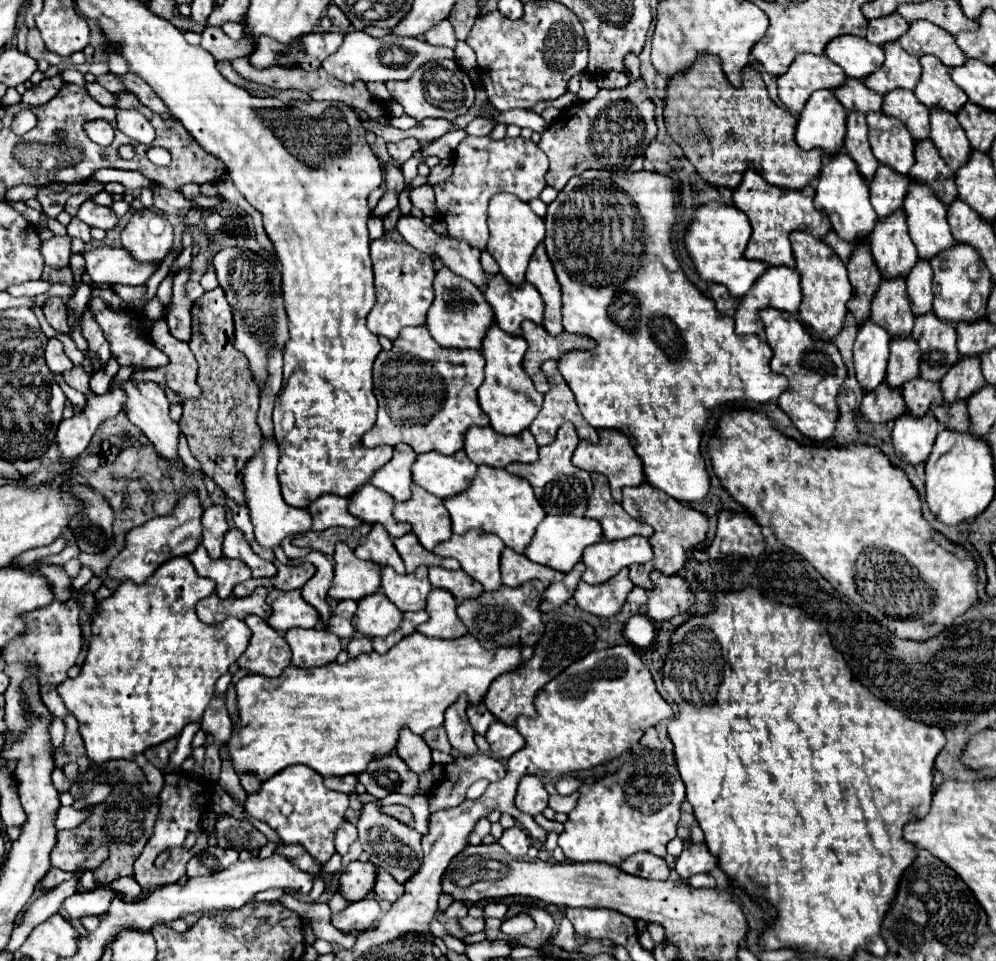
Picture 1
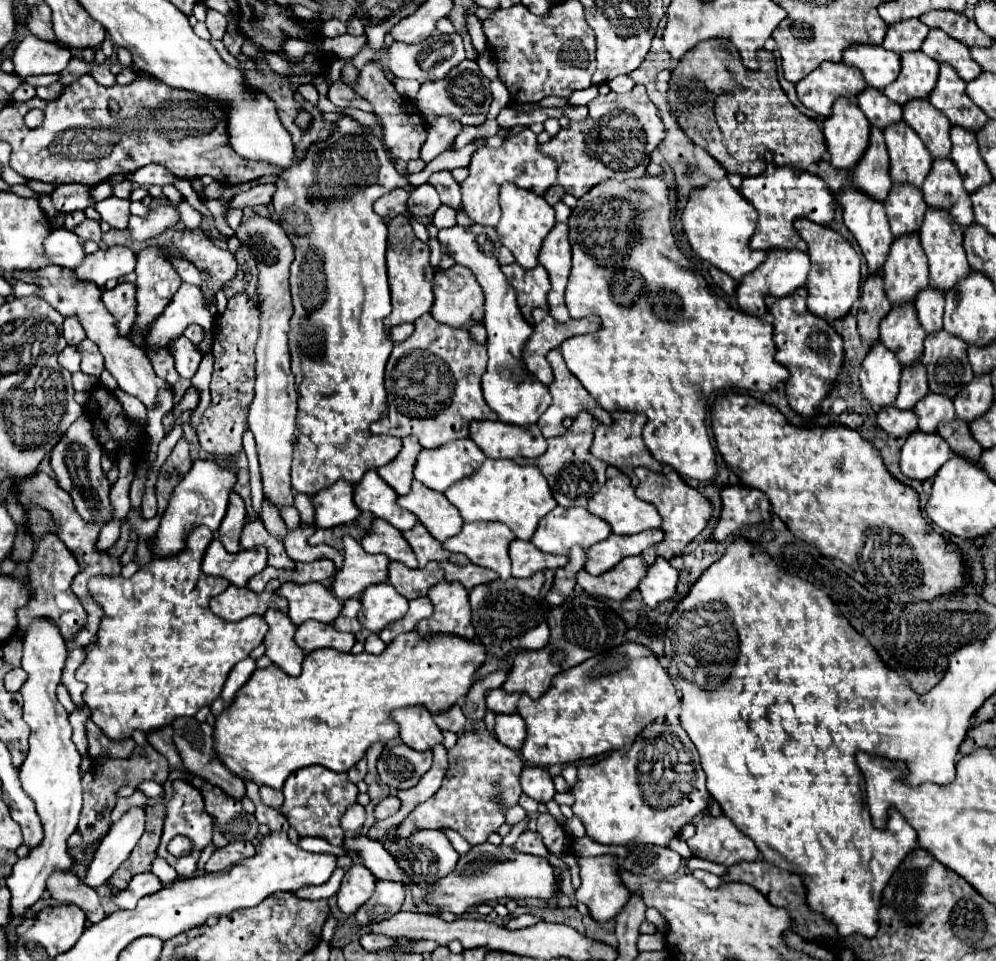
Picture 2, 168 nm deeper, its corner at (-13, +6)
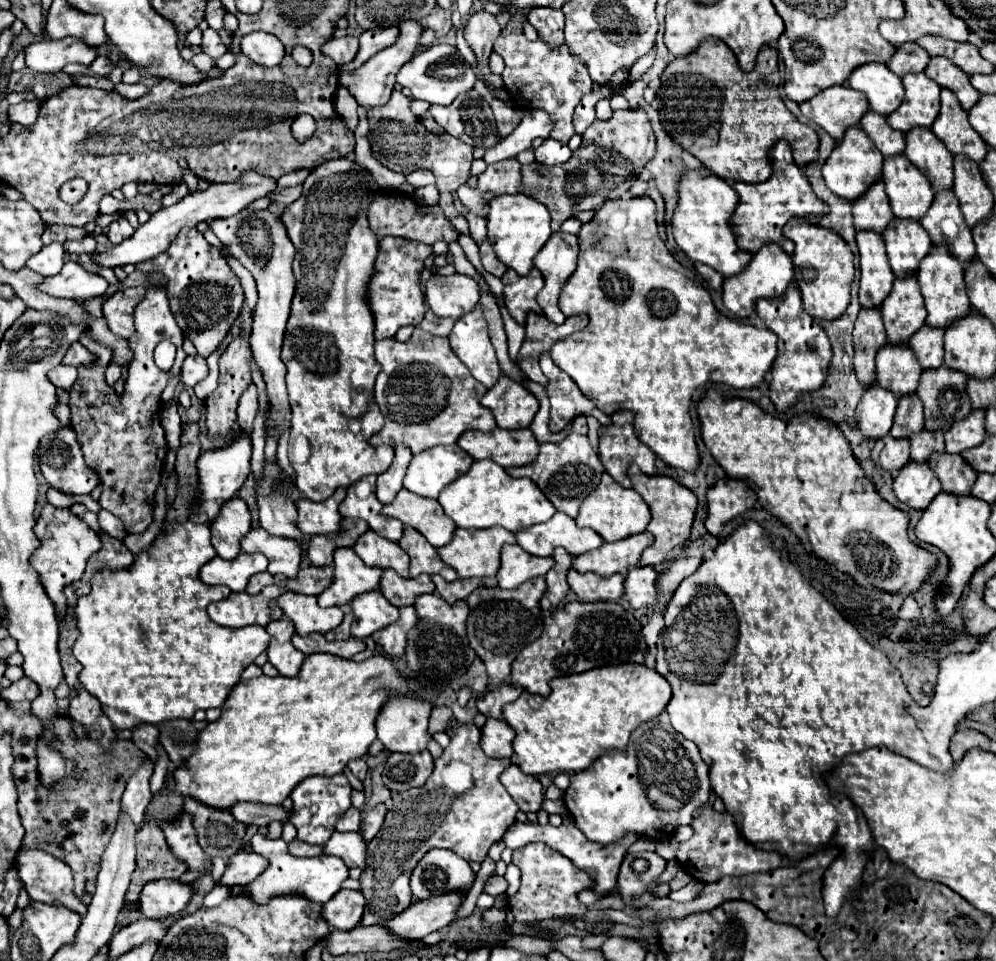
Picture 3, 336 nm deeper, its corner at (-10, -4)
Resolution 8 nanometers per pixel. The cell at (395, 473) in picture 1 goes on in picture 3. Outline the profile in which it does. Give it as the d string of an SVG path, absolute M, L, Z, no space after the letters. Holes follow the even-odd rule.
M406 444L394 446L394 452L396 456L394 456L392 466L384 474L380 474L376 482L376 496L382 504L390 504L396 498L396 494L402 490L402 480L412 460L412 452L410 448L406 448Z

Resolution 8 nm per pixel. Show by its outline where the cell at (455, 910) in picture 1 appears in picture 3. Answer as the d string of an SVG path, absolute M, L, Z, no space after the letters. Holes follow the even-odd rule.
M492 907L483 913L483 921L488 924L502 924L506 919L507 909Z

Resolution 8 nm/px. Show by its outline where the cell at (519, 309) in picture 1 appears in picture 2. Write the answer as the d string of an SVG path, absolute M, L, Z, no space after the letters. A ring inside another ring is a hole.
M517 262L501 266L501 270L517 294L517 304L521 308L521 314L525 316L525 320L529 324L533 324L531 310L533 308L543 308L543 310L549 308L547 292L549 292L551 284L549 284L547 270L541 264L535 266L533 270L525 270Z

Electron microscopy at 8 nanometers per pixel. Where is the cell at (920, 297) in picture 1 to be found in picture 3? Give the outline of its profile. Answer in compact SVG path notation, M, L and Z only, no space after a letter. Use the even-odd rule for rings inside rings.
M924 324L908 340L908 346L918 356L922 368L938 368L938 366L942 366L942 356L944 356L942 336L944 336L942 328L932 328L932 326Z

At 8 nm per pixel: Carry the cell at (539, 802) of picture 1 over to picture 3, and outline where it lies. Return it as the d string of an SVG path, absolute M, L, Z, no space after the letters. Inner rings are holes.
M512 764L502 776L502 784L506 786L508 794L514 798L514 802L520 806L522 812L538 812L542 810L544 802L544 788L538 782L538 778L524 774L516 764Z

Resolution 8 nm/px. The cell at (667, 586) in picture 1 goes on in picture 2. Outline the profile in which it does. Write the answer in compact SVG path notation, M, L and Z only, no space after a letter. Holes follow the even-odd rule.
M657 558L653 566L647 568L645 578L641 578L639 582L639 592L643 596L643 602L649 608L655 608L659 602L673 598L677 580L679 572L665 558Z

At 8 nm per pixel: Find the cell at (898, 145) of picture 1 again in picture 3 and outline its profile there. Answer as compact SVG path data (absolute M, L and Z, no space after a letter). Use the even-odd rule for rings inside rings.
M898 154L884 158L882 176L894 216L920 220L934 198L934 190L922 170L906 160L904 154Z

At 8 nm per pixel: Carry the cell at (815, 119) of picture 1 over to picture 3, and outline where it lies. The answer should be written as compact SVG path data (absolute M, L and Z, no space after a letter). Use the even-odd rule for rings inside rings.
M850 126L844 138L836 142L832 154L828 156L822 168L824 182L836 196L852 202L858 196L862 196L874 180L882 176L882 162L884 162L884 156L878 152L878 148L874 148L874 142L870 140L870 136L866 136L866 132L860 126Z

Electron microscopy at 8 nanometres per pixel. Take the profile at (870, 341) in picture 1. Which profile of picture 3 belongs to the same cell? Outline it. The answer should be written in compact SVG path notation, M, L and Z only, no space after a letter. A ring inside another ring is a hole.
M878 382L868 386L856 406L854 420L866 438L880 438L886 436L892 428L892 418L896 410L896 396L894 392L880 388Z

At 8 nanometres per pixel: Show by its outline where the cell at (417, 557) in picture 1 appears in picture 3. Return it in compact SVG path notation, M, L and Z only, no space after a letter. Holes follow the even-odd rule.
M404 526L404 536L402 536L402 540L398 544L410 556L410 576L412 578L416 578L422 572L440 574L448 582L458 578L456 570L446 566L440 560L436 548L432 544L428 544L428 540L422 534L418 534L418 530L414 530L410 526Z

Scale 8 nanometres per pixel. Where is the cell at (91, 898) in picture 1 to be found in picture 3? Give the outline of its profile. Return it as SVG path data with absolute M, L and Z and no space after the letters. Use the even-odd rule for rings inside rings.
M178 880L148 882L138 898L138 910L146 918L166 918L180 914L190 904L192 888Z

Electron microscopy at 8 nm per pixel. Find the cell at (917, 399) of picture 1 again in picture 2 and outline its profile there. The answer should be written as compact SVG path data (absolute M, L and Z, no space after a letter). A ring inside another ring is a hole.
M927 394L921 402L917 402L915 410L917 420L919 420L919 430L921 432L937 432L941 424L947 424L955 418L955 408L953 402L945 396L939 394Z

